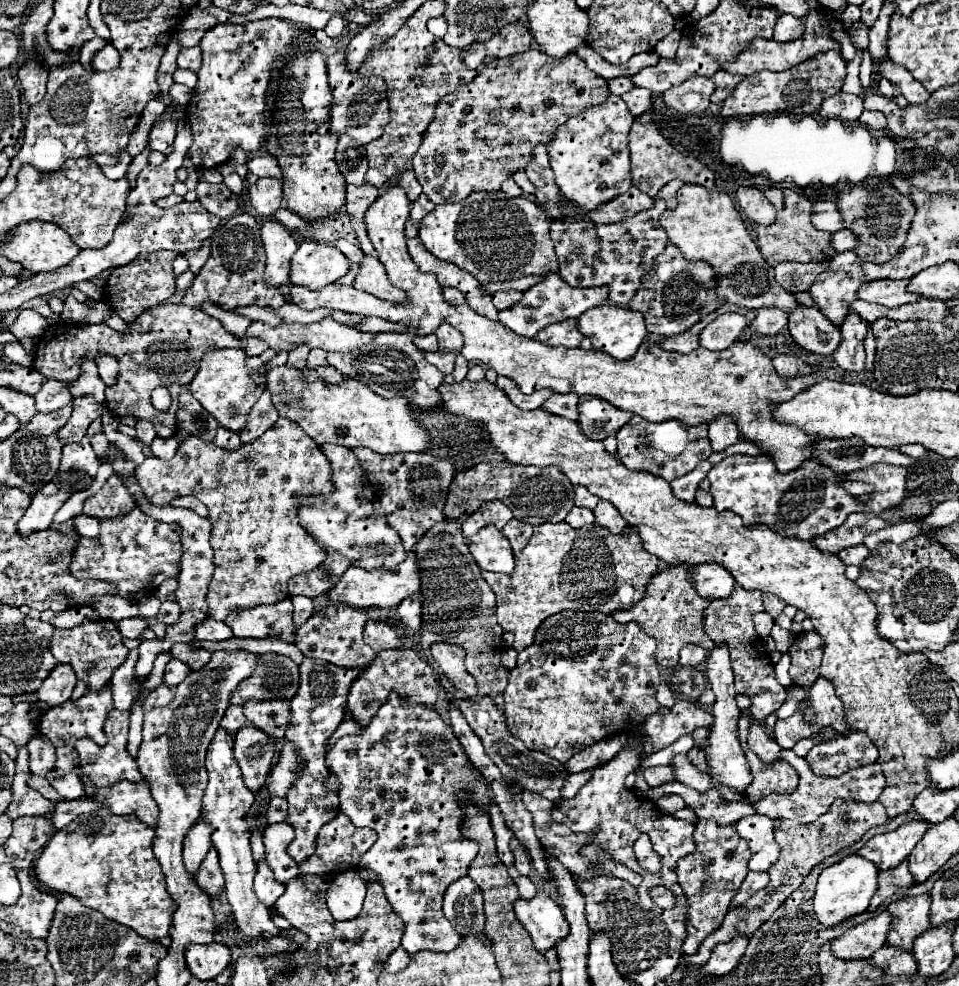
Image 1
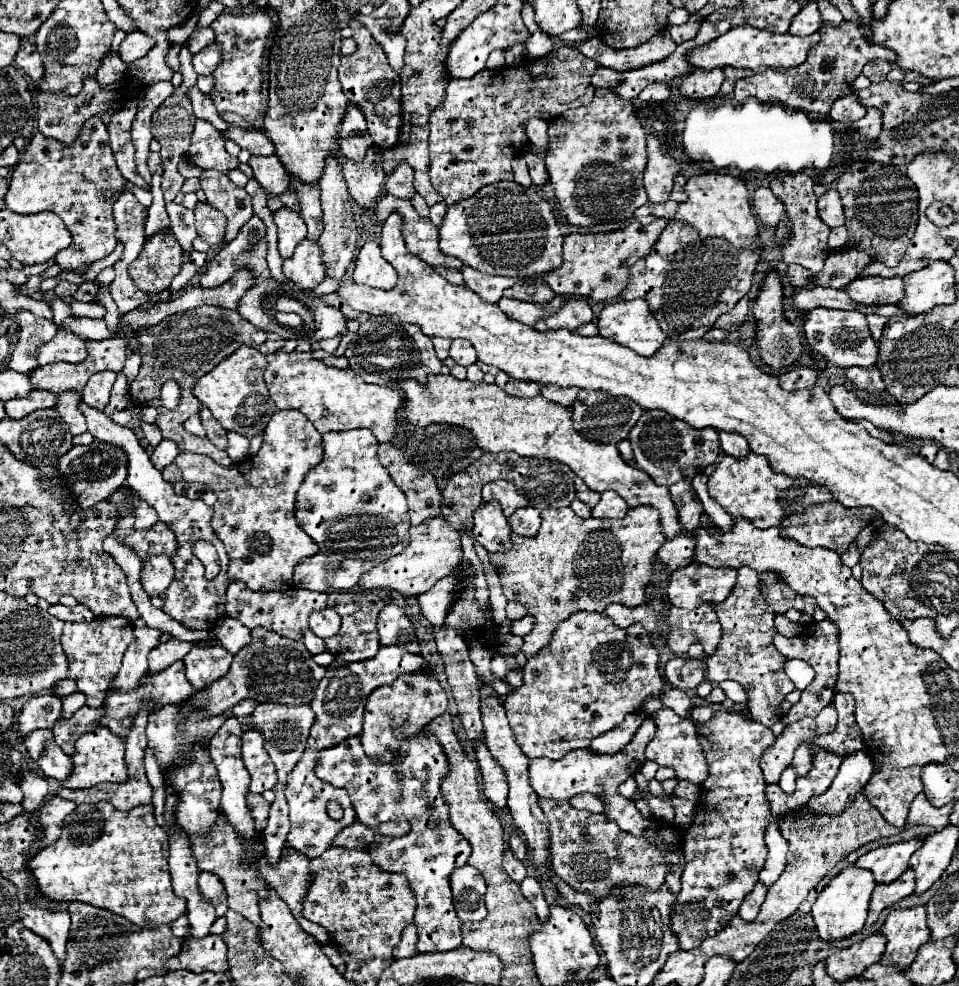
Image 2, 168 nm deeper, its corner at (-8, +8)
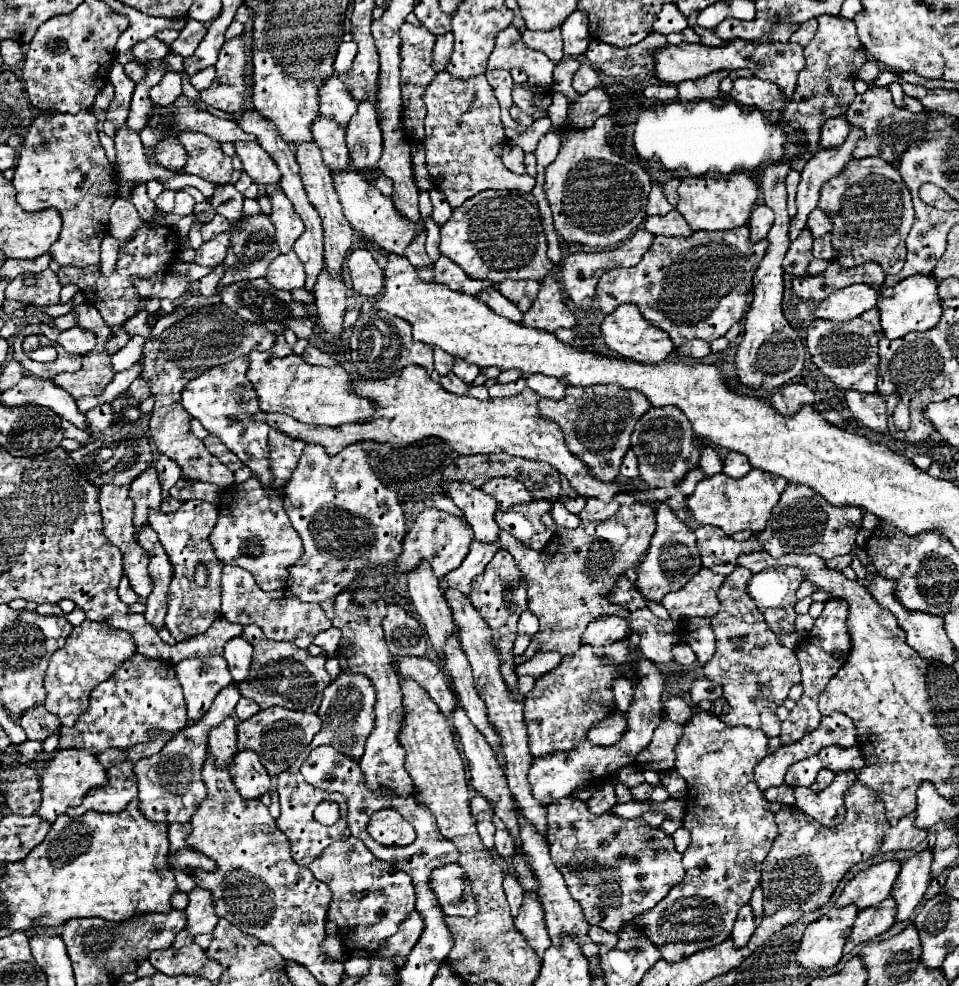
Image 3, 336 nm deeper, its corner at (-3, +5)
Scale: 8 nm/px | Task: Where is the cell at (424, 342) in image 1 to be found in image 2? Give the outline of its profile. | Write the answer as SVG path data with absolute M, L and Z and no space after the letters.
M433 337L431 339L433 345L435 345L435 351L437 351L437 359L445 359L449 355L449 345L451 345L451 339L445 339L445 337Z

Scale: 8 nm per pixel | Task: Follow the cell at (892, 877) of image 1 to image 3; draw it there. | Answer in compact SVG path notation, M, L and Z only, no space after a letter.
M886 898L876 908L866 908L864 912L858 912L852 932L844 946L844 954L850 954L854 946L884 934L894 924L894 912L896 912L896 908L894 908L892 898Z

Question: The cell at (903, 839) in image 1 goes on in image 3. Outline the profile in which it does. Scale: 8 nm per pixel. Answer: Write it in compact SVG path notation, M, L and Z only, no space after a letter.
M882 862L860 872L846 884L836 906L844 908L854 904L858 910L864 910L880 904L882 900L888 898L898 872L900 872L900 862Z

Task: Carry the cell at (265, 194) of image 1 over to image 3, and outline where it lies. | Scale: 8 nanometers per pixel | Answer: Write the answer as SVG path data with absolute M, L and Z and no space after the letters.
M236 142L236 156L244 164L244 172L260 186L266 184L278 184L280 172L274 166L274 160L268 156L266 150L262 150L256 142Z

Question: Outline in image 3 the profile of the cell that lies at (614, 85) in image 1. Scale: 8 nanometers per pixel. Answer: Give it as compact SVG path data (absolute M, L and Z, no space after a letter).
M582 62L582 64L580 64L580 68L578 68L578 70L576 70L576 74L574 74L572 88L574 88L578 94L586 94L588 90L596 88L598 84L600 84L600 78L598 78L598 74L594 72L594 68Z

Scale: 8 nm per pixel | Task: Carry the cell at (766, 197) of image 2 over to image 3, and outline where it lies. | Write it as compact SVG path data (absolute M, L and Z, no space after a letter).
M756 206L752 210L752 216L750 216L750 222L748 222L748 228L750 228L750 240L752 242L758 242L758 240L764 240L768 236L768 230L772 228L772 222L774 222L774 212L768 208L768 206Z

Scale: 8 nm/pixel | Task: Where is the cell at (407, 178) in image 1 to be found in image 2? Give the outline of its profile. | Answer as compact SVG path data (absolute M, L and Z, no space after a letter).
M401 163L401 165L389 175L389 179L387 179L387 183L385 183L385 191L387 191L389 195L393 195L393 197L411 201L411 199L417 195L415 185L413 185L413 179L415 179L415 171L413 171L409 165Z

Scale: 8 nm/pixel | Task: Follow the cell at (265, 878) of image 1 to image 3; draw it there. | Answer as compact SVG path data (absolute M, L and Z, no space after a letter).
M276 706L276 708L260 710L250 720L240 722L238 728L236 728L238 752L242 752L242 750L254 750L260 756L260 762L266 766L266 770L268 770L268 774L272 778L272 786L270 786L270 796L272 796L270 816L274 820L280 816L280 804L278 804L278 792L276 792L276 778L278 778L280 772L284 772L288 766L292 766L296 762L296 758L312 742L314 734L320 730L320 726L322 726L322 720L318 718L318 714L292 712L292 710Z

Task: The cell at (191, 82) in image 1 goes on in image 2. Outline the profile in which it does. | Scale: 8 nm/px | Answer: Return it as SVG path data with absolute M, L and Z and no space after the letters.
M217 43L193 55L193 69L197 71L197 75L211 75L219 63L221 63L221 49L217 49Z

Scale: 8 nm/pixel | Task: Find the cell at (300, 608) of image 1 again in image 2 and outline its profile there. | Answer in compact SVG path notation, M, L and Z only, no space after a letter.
M321 609L321 611L315 611L309 615L309 627L311 631L317 635L317 637L331 637L337 633L341 625L341 617L333 611L333 609Z

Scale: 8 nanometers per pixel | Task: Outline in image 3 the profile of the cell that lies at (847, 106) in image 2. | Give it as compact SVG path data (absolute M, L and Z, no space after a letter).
M844 116L826 120L822 134L820 134L820 146L822 148L838 148L846 142L850 132L850 124L844 120Z

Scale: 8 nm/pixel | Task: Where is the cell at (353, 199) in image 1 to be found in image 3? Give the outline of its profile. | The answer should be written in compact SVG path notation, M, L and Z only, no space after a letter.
M370 100L358 102L358 112L346 130L346 142L352 166L360 172L374 172L382 154L382 132L376 108Z

